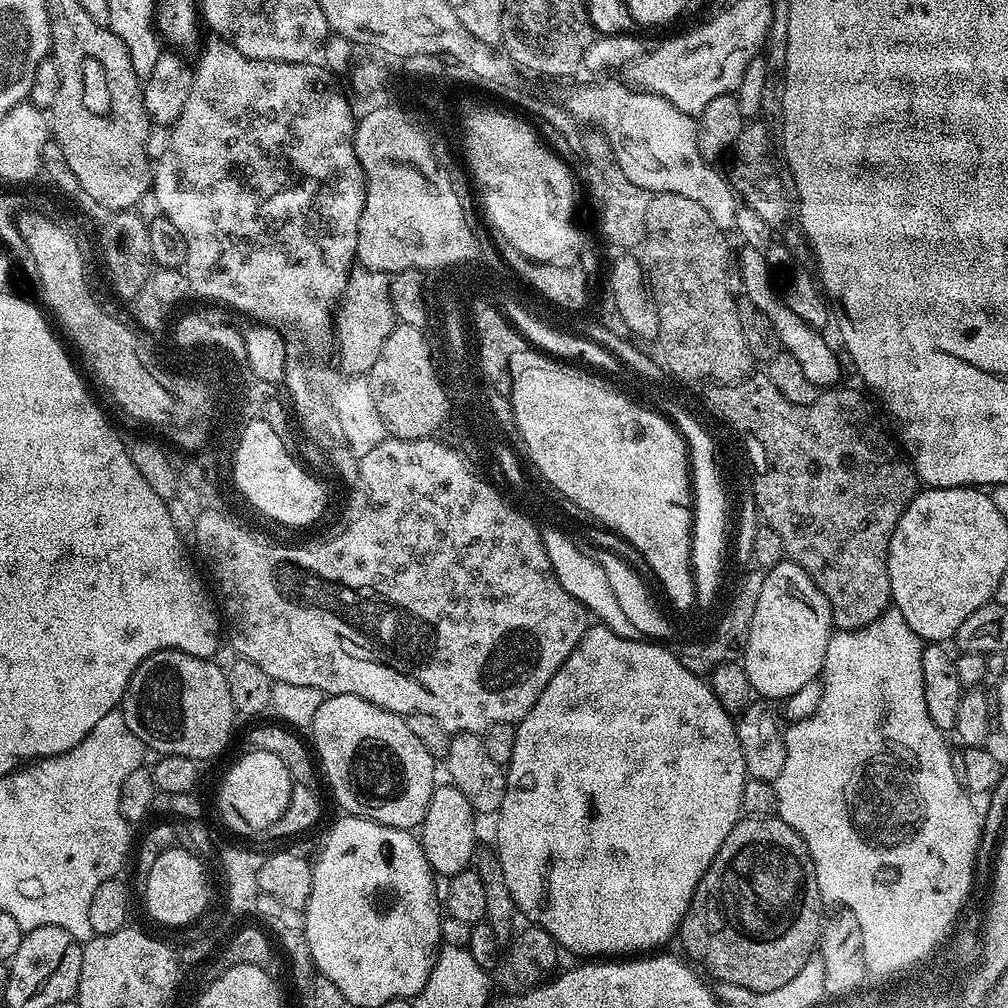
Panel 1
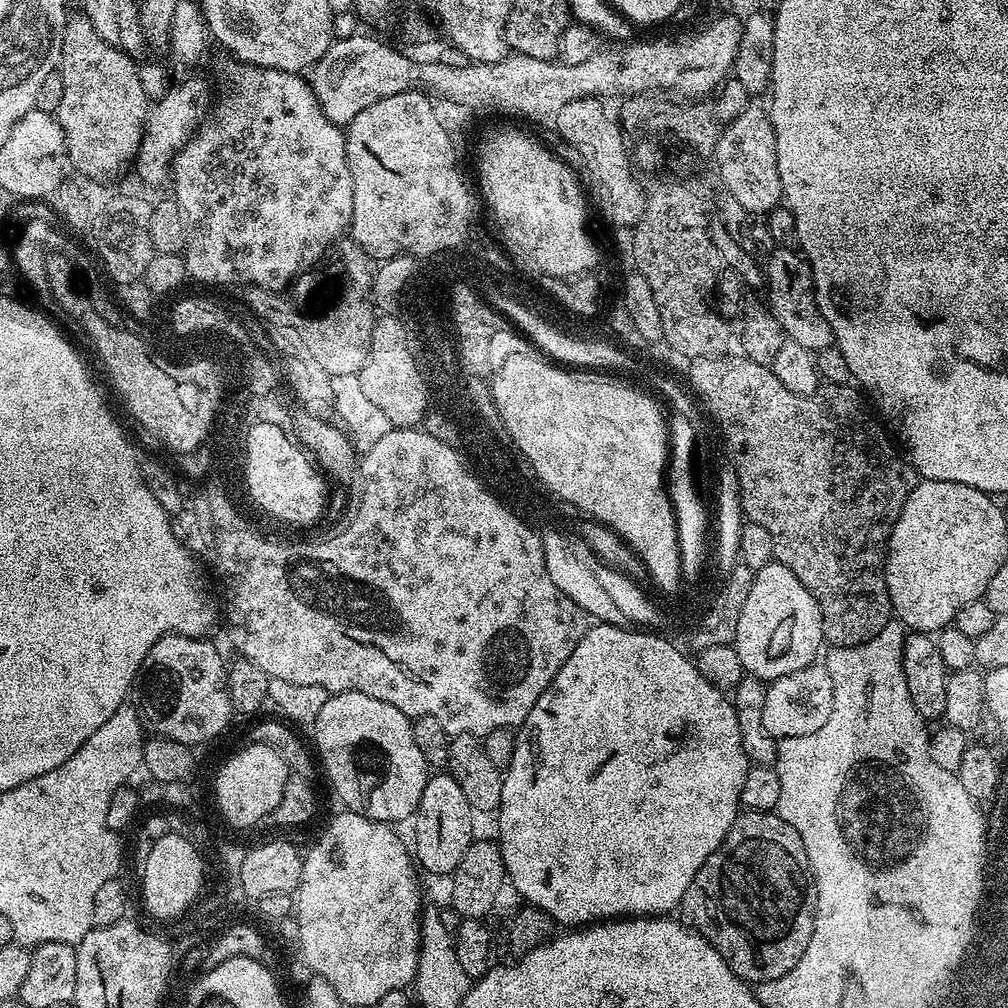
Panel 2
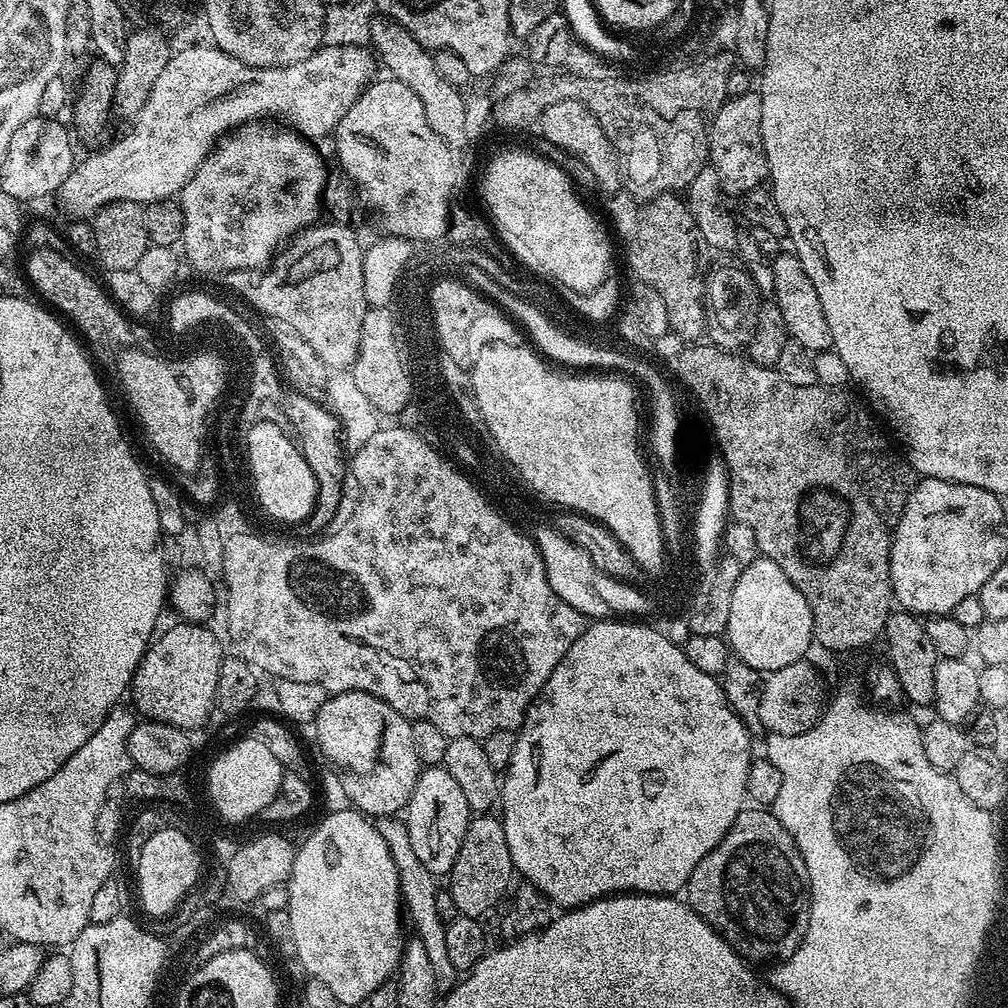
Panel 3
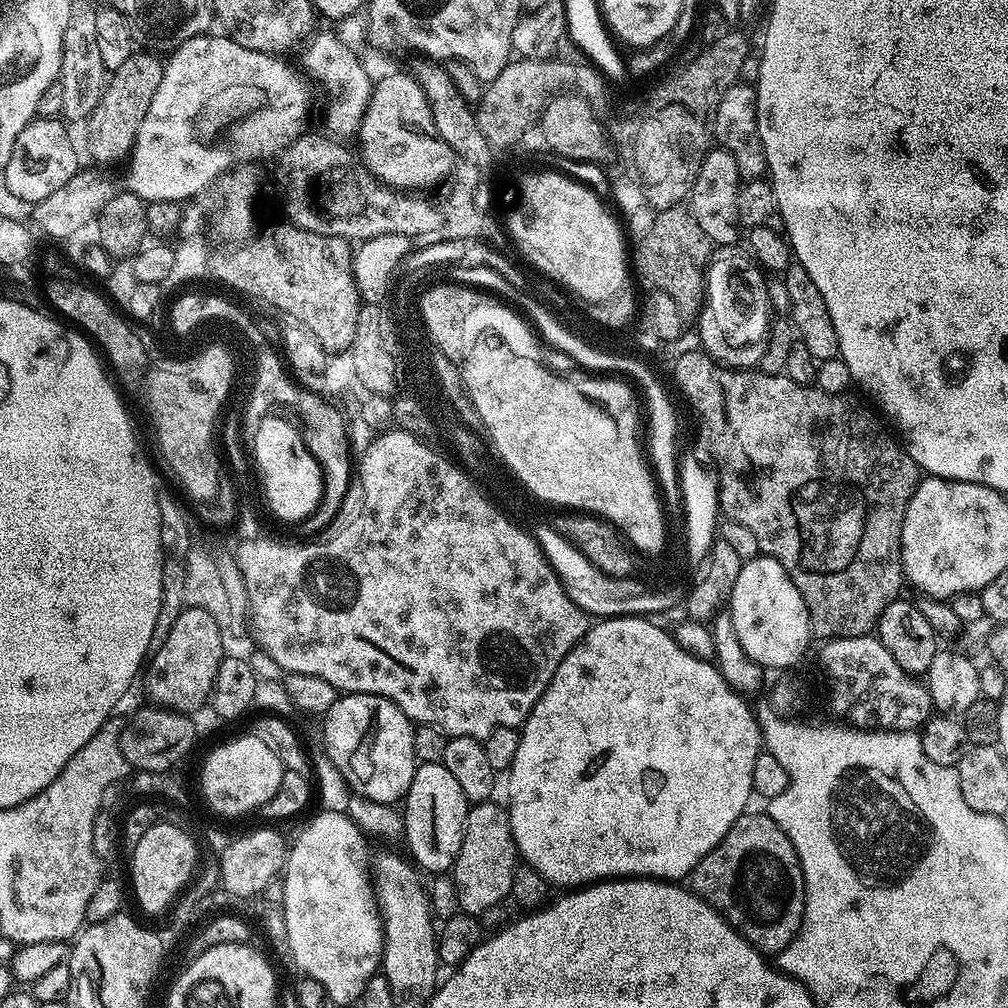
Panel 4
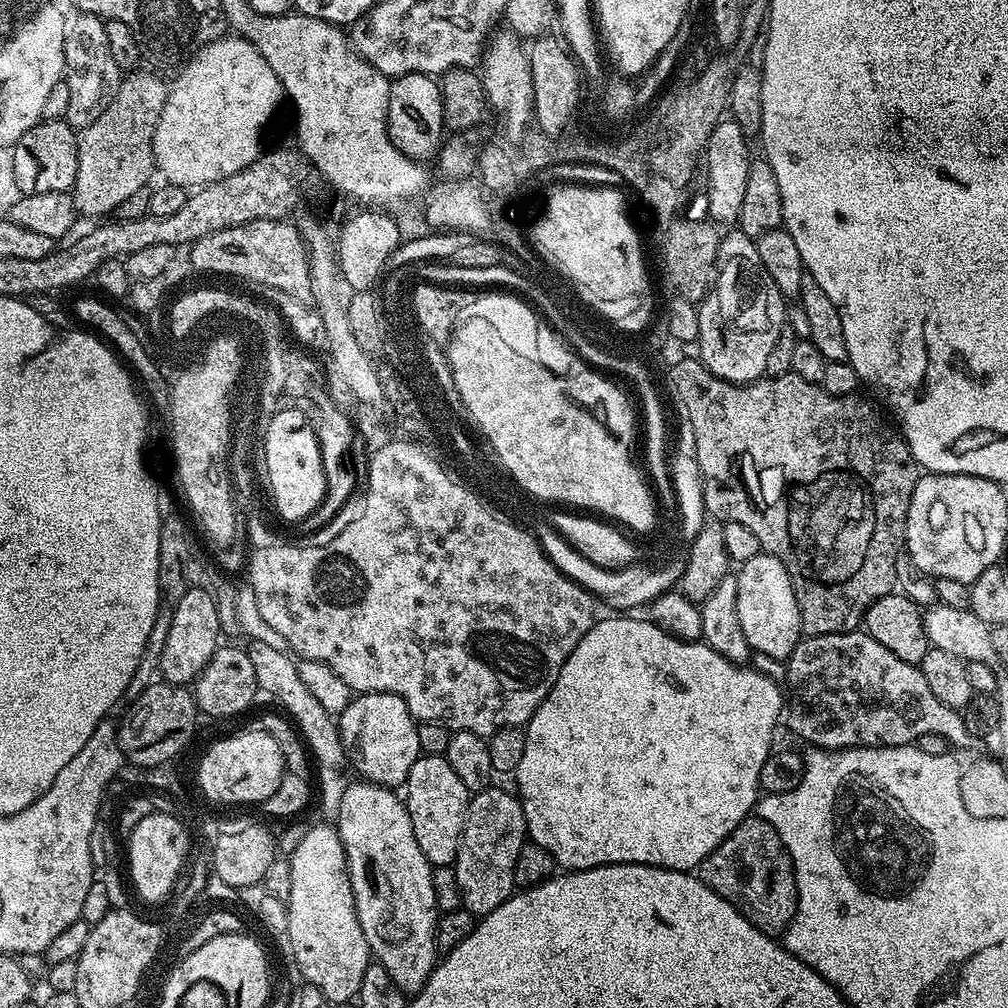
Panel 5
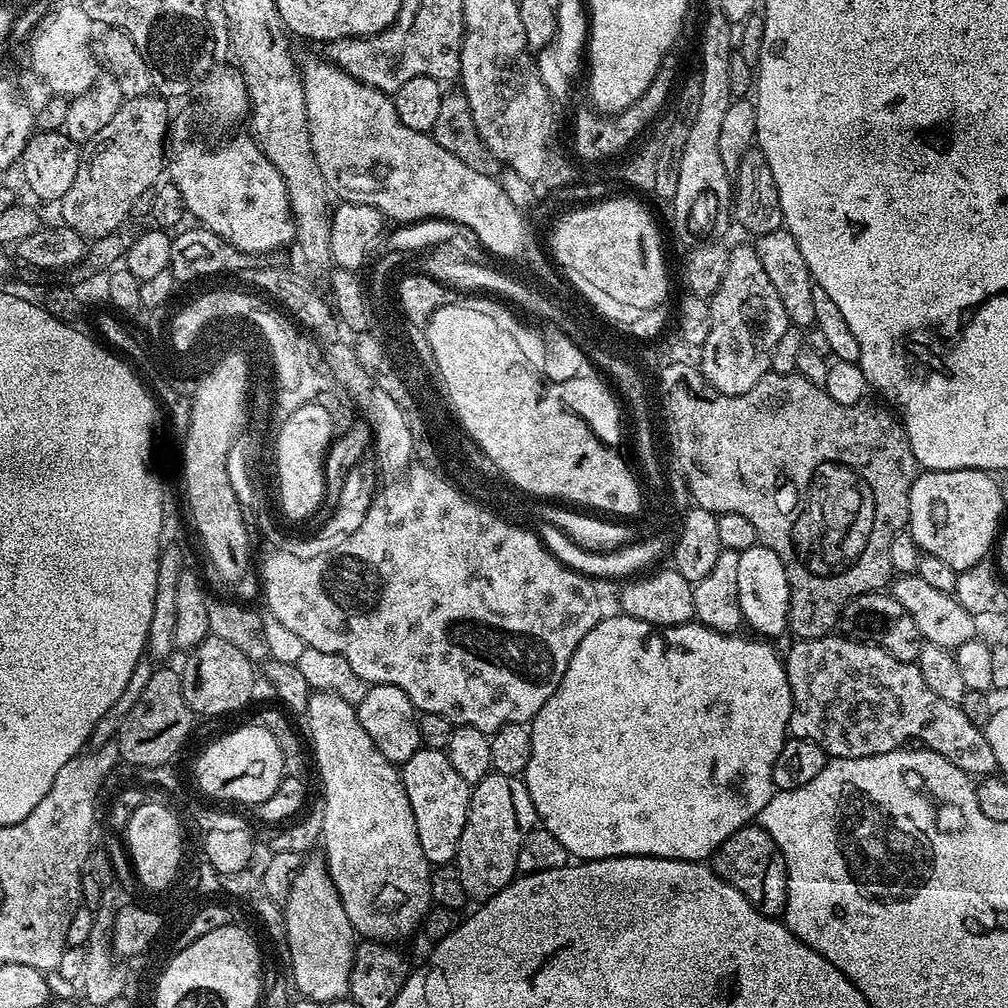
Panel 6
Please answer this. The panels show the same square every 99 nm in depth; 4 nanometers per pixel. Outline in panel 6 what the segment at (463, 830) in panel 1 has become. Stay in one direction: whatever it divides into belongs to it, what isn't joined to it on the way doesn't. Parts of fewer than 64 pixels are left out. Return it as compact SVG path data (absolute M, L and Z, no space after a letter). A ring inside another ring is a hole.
M421 746L403 764L402 775L423 853L432 866L453 863L468 817L469 784L464 781L462 774L458 774L458 770L454 770L454 766L450 766L447 751L439 748Z

